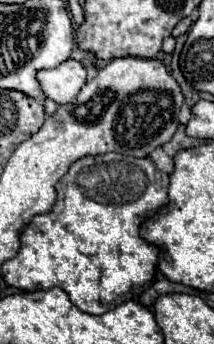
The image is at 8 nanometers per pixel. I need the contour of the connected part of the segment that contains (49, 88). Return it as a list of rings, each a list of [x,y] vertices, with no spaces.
[[[68,59],[54,69],[42,69],[36,75],[42,93],[46,99],[52,99],[58,105],[74,103],[78,91],[86,83],[86,69],[80,61]]]

